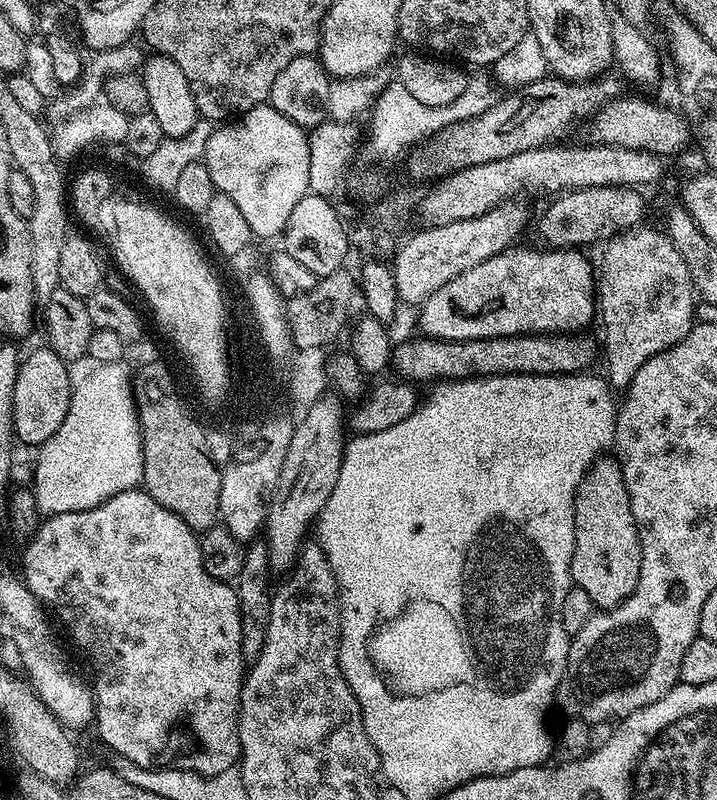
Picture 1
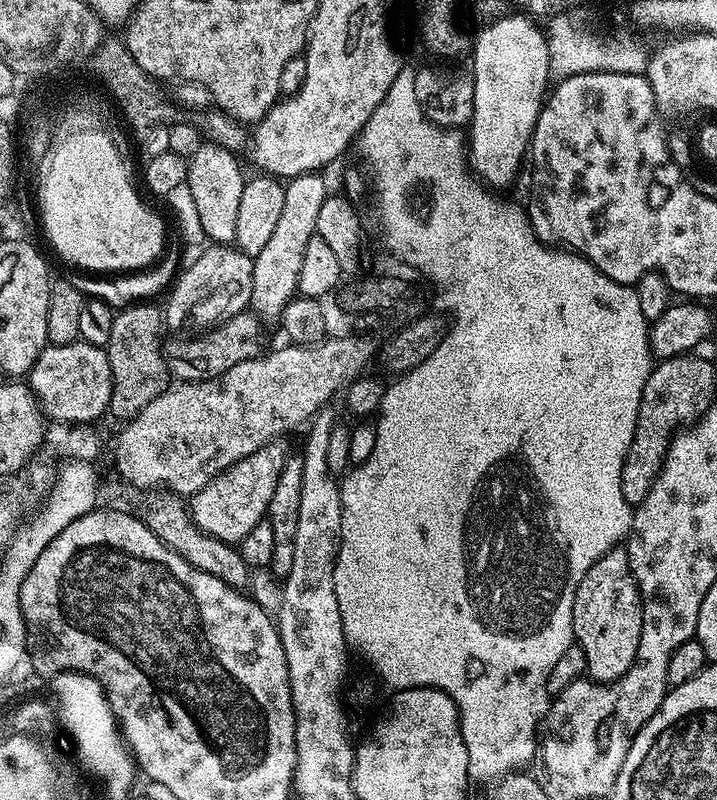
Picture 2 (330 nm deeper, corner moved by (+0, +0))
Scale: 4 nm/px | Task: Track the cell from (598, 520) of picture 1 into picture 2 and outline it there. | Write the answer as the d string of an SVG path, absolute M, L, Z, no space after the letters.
M617 546L610 549L590 570L576 591L572 611L572 635L585 652L587 675L598 684L613 684L635 662L638 642L642 638L642 606L640 591L632 577L628 549Z

